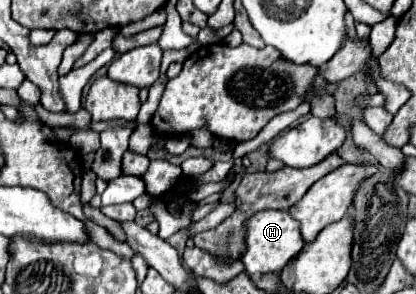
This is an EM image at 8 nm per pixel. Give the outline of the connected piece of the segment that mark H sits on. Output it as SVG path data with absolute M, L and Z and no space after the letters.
M260 211L246 223L246 253L242 263L248 275L278 273L286 263L300 253L304 239L300 235L300 223L290 217L288 211Z

